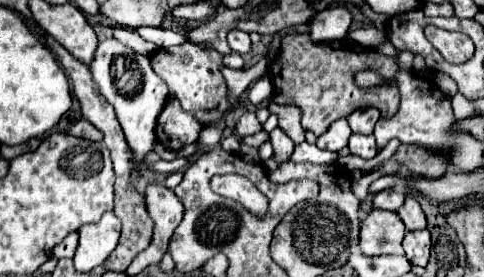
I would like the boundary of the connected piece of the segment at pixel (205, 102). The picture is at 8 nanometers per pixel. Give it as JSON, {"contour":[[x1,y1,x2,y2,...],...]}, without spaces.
{"contour":[[184,43,169,48,165,54,156,53,151,57,151,65,159,77,165,79,169,85,169,93,175,95,181,103,181,107,203,125,211,127,217,121,225,119,229,113,243,109,241,99,237,103,231,103,229,97,229,87,225,77,221,75,223,65,223,55,215,50,203,50,198,45]]}

